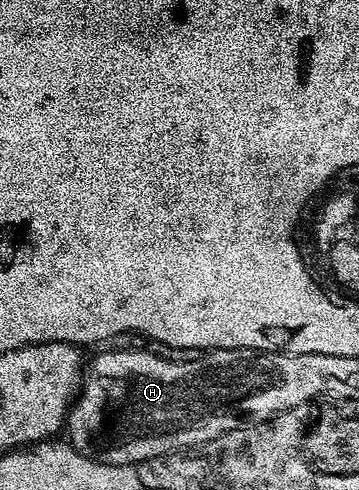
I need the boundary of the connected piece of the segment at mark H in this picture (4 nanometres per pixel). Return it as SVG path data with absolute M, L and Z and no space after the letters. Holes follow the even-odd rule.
M218 347L195 357L185 358L188 359L185 363L175 363L172 359L163 359L162 356L151 355L148 351L104 351L89 365L88 376L85 379L83 376L78 398L66 412L67 442L72 450L115 467L131 467L171 451L198 447L239 427L264 423L274 414L286 409L328 397L328 383L324 383L324 375L316 375L316 383L312 383L310 389L308 383L304 383L304 379L308 379L308 371L304 371L304 359L324 359L327 356L326 353ZM280 363L287 367L282 385L276 383L276 367L280 367Z

